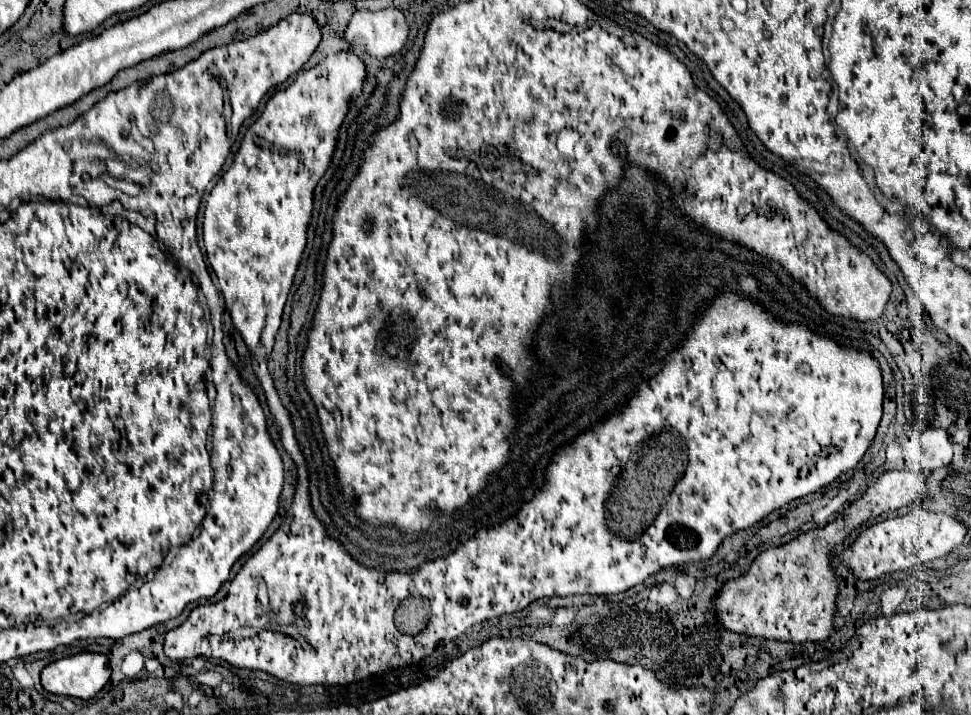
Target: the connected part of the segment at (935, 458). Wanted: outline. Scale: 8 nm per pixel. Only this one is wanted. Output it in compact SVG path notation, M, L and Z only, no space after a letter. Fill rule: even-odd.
M927 428L921 432L923 456L919 458L919 468L933 472L941 466L949 466L953 456L953 446L949 442L949 432L945 428Z

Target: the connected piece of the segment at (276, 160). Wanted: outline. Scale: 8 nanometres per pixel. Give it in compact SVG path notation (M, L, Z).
M353 50L331 54L311 70L301 70L289 88L275 92L267 100L261 116L247 128L233 164L209 192L205 204L203 238L207 258L219 278L233 324L253 354L253 370L281 428L283 444L299 442L293 420L269 374L267 360L307 244L313 190L331 164L339 128L351 102L363 90L365 74L363 58Z

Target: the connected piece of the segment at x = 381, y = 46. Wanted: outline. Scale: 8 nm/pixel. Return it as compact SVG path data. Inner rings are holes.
M359 10L351 16L345 30L345 38L351 48L371 54L375 58L387 58L397 54L409 36L409 26L403 10Z

